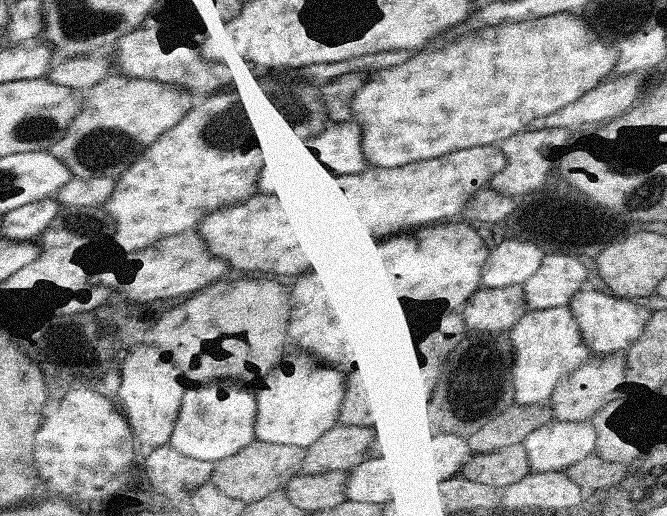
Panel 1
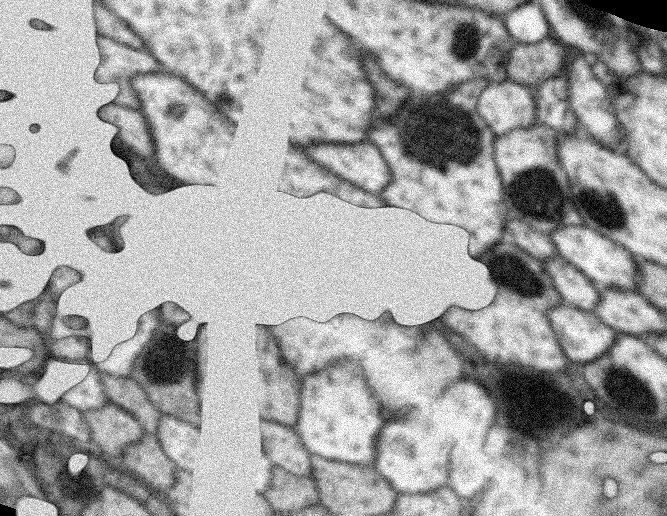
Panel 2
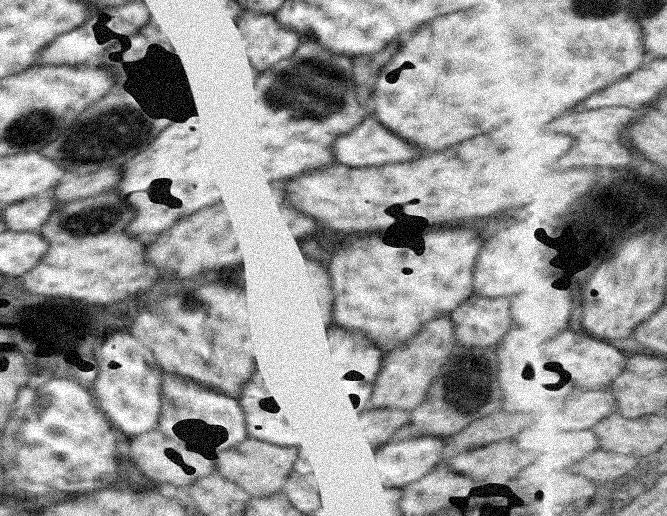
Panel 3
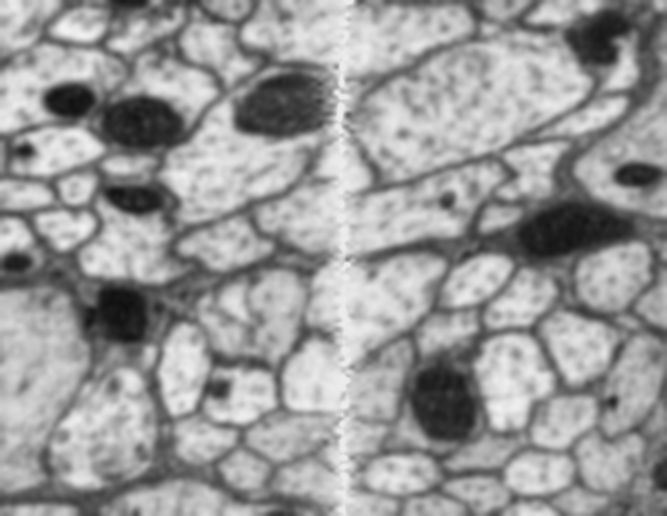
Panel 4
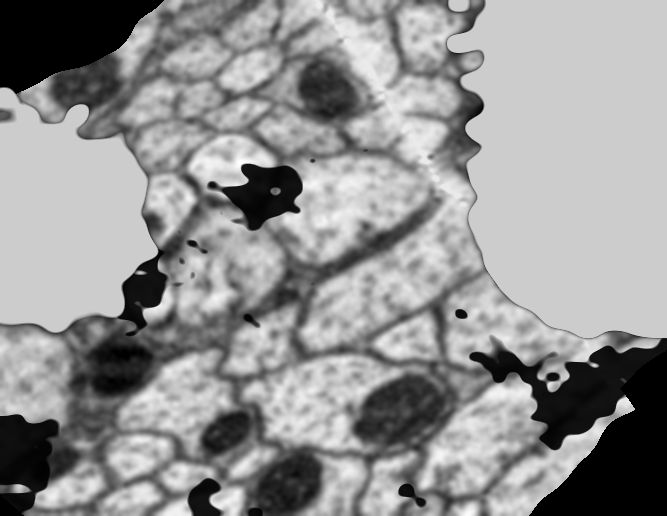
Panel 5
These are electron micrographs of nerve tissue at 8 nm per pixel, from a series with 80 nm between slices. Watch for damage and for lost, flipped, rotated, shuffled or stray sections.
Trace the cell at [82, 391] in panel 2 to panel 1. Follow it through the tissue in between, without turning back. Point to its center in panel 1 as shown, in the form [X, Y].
[555, 447]

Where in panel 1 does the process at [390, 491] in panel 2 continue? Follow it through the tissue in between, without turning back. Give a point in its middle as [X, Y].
[259, 470]

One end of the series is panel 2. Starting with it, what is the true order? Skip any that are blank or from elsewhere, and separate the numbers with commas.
2, 3, 5, 4, 1

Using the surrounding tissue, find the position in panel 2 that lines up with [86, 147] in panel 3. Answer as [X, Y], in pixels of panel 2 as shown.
[554, 210]

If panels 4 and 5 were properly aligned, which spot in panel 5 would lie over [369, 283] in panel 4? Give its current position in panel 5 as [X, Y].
[365, 219]

